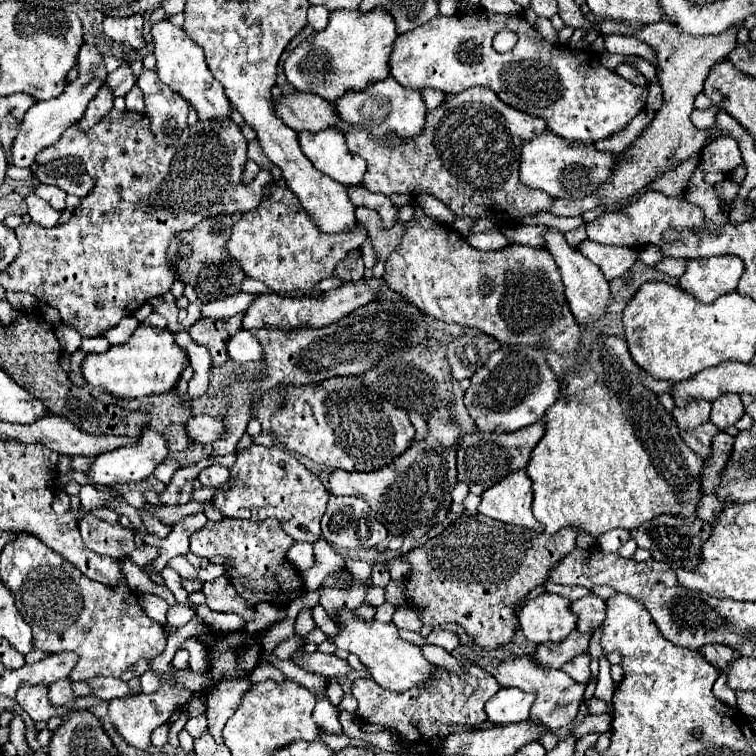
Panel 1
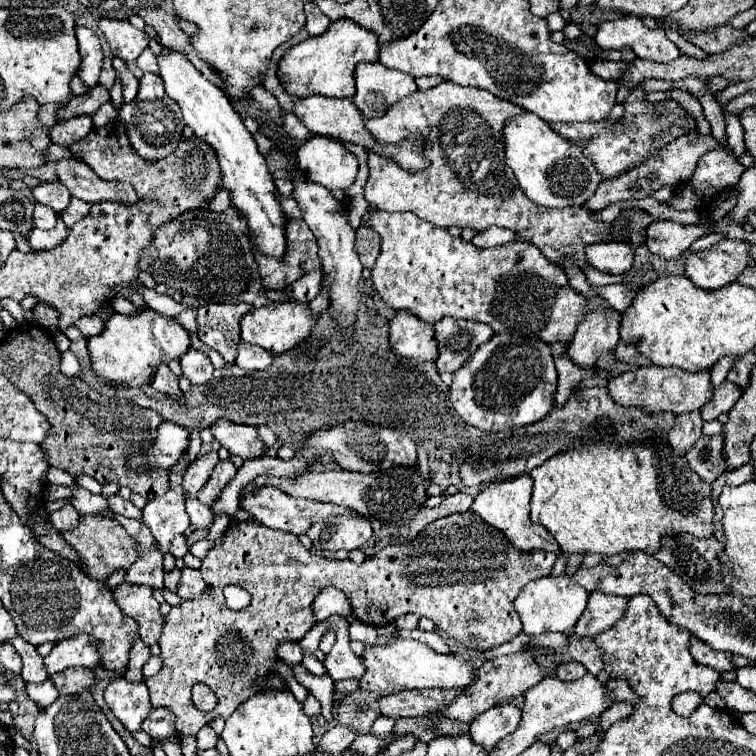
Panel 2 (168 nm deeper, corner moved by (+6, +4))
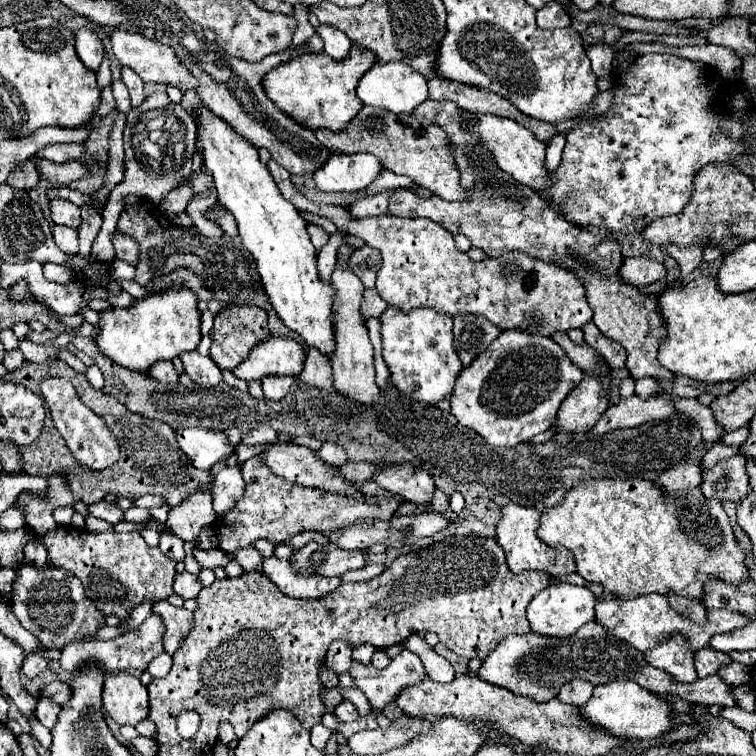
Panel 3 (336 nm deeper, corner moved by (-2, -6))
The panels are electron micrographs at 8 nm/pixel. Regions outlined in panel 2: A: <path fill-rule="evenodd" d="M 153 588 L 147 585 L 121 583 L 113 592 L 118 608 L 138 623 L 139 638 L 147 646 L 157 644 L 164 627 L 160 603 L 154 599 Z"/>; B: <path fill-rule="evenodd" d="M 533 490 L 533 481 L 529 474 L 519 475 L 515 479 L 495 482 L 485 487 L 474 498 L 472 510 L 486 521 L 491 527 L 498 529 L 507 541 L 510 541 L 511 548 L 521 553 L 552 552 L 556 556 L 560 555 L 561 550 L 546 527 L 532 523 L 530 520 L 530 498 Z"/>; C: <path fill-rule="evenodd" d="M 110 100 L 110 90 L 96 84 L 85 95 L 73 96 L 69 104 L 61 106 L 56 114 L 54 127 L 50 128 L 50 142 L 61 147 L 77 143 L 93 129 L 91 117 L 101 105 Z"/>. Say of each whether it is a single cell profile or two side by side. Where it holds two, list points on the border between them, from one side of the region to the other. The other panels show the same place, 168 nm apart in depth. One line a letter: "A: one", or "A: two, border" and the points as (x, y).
A: one
B: one
C: two, border (90, 117), (88, 115), (72, 116), (57, 122)

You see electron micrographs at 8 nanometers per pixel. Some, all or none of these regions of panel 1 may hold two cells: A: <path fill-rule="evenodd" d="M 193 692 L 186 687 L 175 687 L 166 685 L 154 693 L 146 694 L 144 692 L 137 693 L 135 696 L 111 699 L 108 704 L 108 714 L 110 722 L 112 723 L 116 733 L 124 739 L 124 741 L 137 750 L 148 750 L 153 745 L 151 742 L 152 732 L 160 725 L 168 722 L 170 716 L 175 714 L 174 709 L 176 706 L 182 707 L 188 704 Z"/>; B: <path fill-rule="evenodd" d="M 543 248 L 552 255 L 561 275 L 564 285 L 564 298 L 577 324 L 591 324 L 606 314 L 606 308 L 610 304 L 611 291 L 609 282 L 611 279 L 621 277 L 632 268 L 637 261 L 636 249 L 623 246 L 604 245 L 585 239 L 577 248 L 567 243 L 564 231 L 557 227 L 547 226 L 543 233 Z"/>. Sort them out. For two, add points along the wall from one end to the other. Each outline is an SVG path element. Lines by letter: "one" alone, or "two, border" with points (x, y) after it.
A: one
B: two, border (576, 248), (594, 264), (609, 281)

